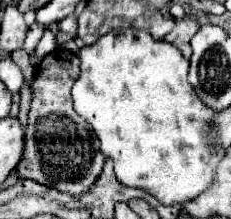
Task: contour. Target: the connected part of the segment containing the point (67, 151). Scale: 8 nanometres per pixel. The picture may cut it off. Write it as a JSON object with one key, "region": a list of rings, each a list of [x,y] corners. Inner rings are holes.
{"region":[[[57,48],[37,66],[29,126],[25,136],[25,158],[17,166],[19,178],[31,178],[45,186],[55,186],[71,196],[81,196],[99,178],[105,156],[99,150],[99,138],[93,128],[77,116],[71,100],[71,86],[79,78],[77,54]]]}

